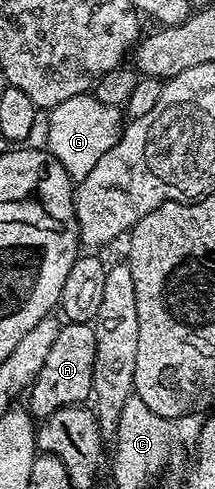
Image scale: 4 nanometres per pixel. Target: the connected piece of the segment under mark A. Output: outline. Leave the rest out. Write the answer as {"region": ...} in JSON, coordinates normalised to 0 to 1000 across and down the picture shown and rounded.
{"region":[[[307,658],[288,667],[274,689],[256,689],[237,716],[200,736],[200,755],[181,755],[149,791],[126,800],[126,838],[158,859],[209,857],[298,832],[391,826],[433,808],[442,722],[442,681],[419,663]]]}

